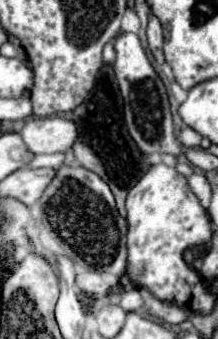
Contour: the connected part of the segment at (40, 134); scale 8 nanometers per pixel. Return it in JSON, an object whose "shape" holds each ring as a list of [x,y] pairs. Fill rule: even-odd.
{"shape":[[[34,117],[28,119],[20,131],[22,141],[26,143],[32,155],[40,153],[64,153],[72,147],[78,137],[74,121],[62,117]]]}

